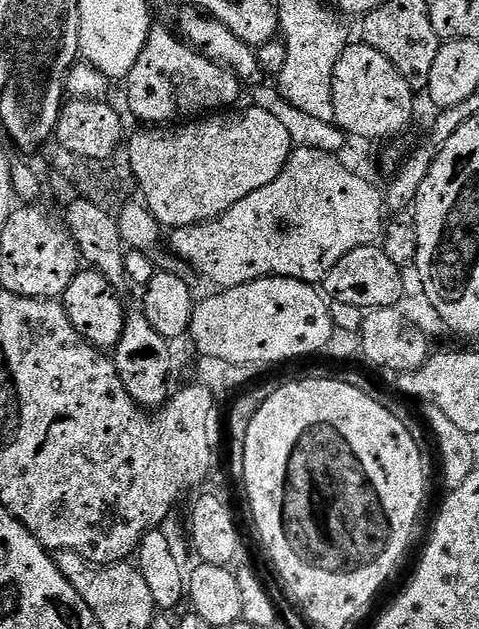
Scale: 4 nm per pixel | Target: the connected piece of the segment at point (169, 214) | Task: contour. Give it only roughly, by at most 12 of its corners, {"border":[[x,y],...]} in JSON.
{"border":[[221,110],[132,136],[162,229],[279,178],[295,147],[275,114]]}

